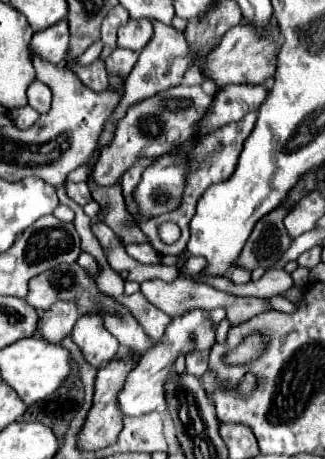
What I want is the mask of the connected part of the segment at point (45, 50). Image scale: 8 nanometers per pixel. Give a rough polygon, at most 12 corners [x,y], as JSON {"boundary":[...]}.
{"boundary":[[68,20],[34,32],[30,52],[64,66]]}

